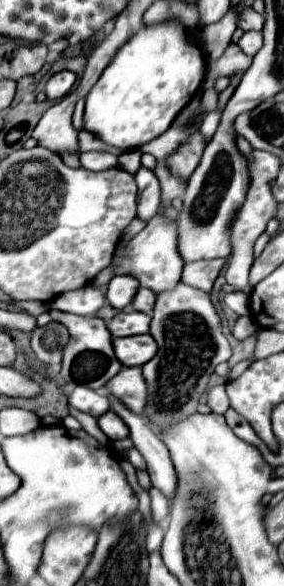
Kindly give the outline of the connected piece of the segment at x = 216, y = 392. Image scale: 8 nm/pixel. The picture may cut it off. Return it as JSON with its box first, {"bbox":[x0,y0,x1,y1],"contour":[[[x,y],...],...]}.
{"bbox":[208,385,230,413],"contour":[[[218,385],[218,387],[212,387],[208,389],[208,405],[214,413],[226,413],[230,403],[228,403],[228,395],[226,395],[226,389],[224,385]]]}

